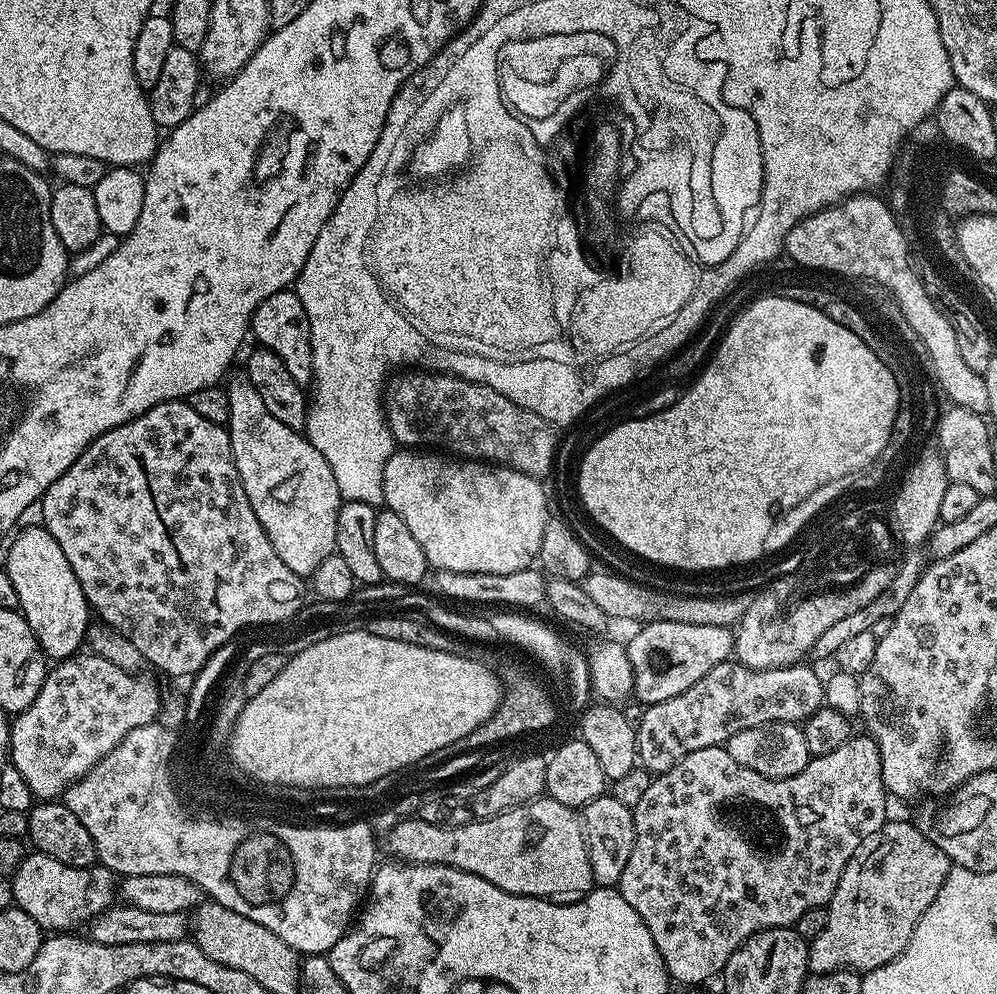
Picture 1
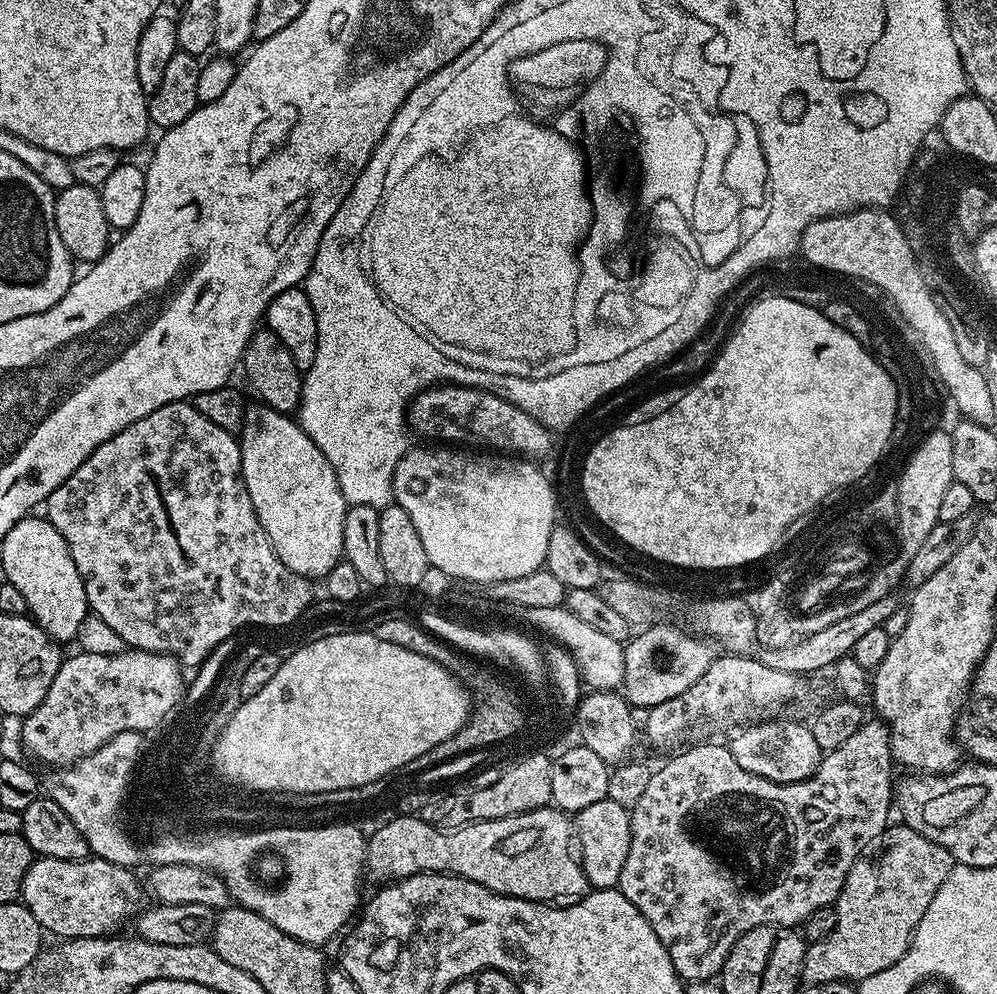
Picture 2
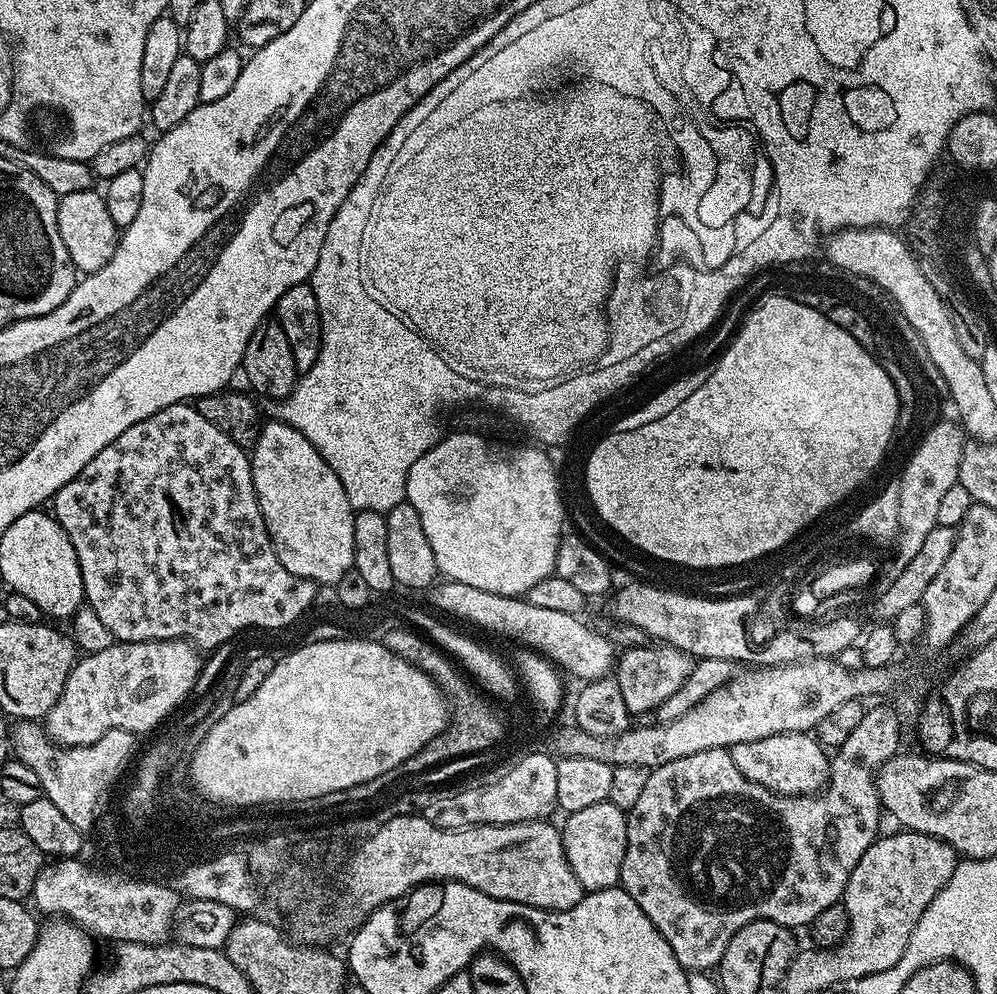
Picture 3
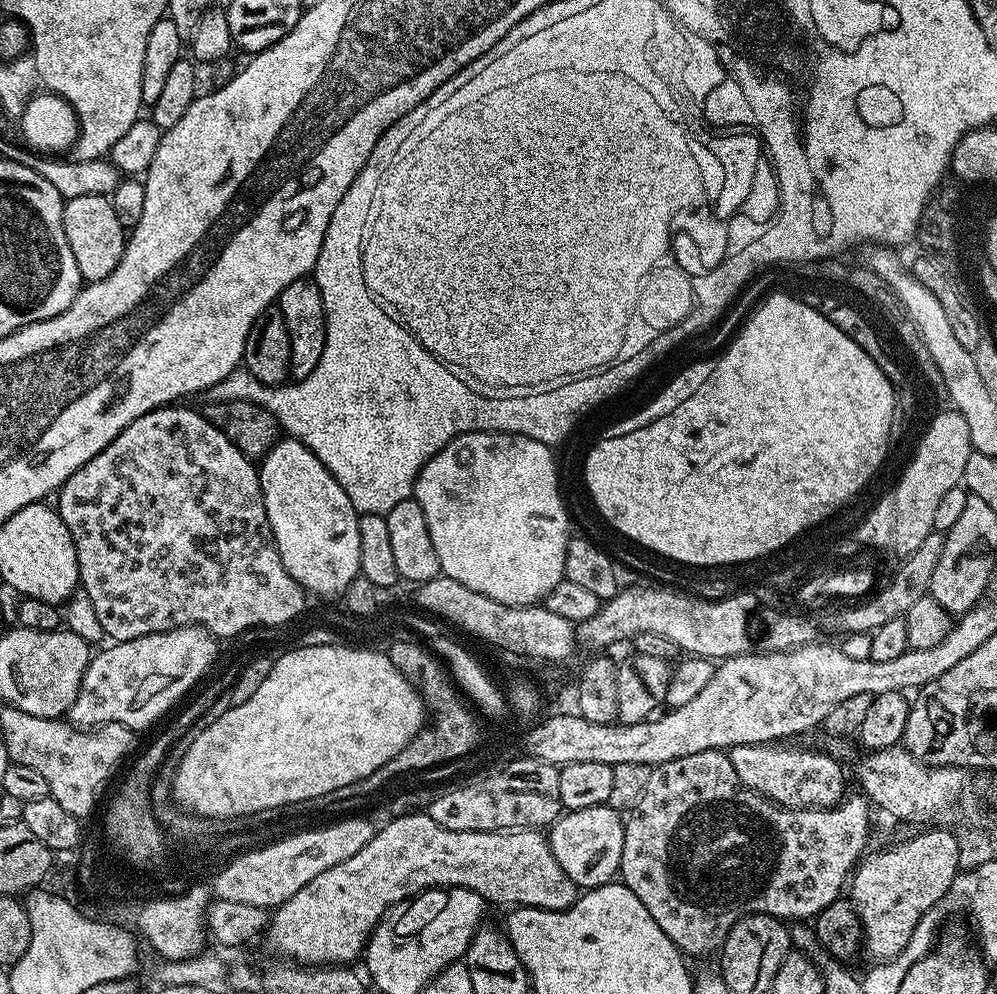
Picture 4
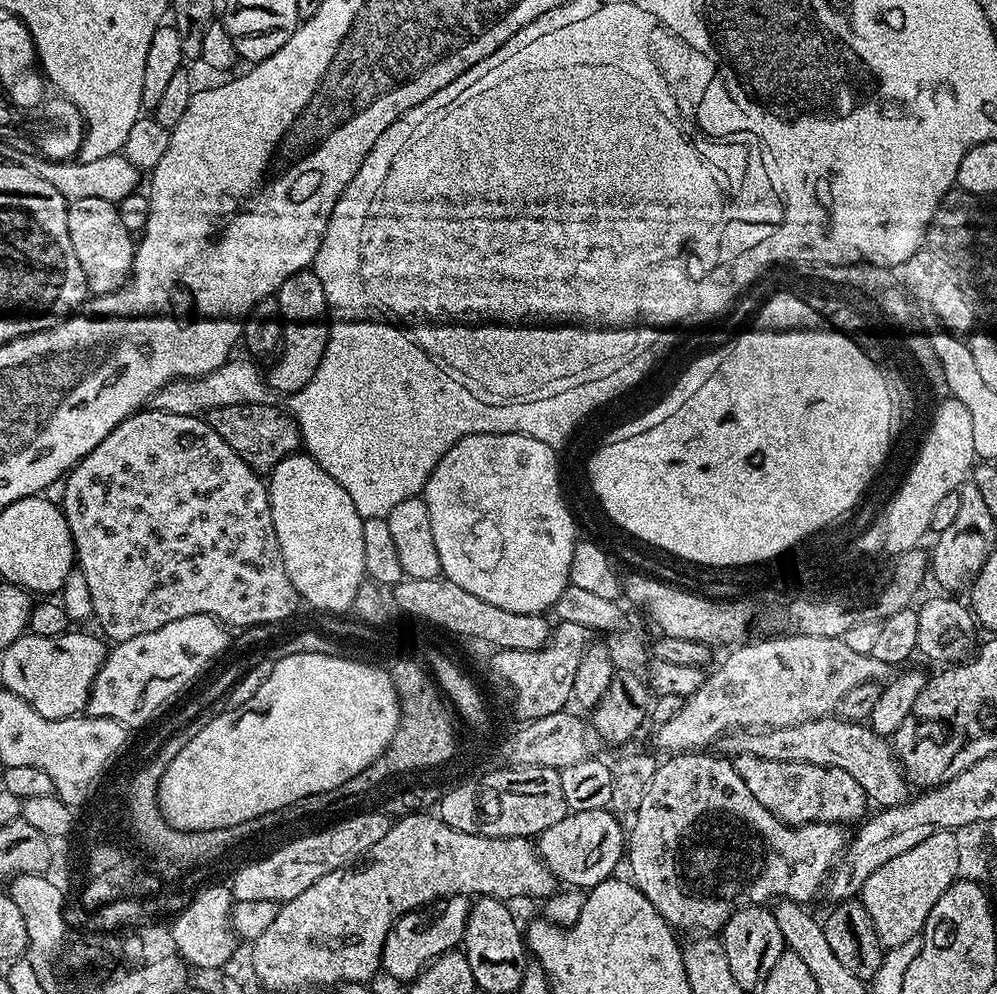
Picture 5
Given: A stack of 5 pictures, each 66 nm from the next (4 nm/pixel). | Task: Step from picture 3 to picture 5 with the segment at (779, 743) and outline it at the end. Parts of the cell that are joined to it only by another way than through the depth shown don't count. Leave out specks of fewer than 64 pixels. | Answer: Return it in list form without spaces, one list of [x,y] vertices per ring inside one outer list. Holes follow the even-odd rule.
[[[749,752],[731,757],[731,762],[734,770],[738,770],[738,778],[746,782],[746,790],[750,790],[750,794],[754,794],[754,798],[758,798],[758,802],[762,802],[762,806],[766,806],[766,810],[770,810],[770,814],[777,816],[783,824],[799,826],[817,823],[848,826],[851,820],[859,821],[865,815],[864,807],[869,807],[870,804],[862,786],[858,786],[858,782],[850,778],[850,774],[846,774],[846,770],[806,762],[782,762],[774,758],[758,758]]]

